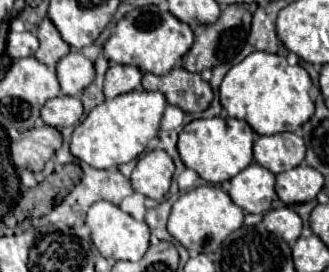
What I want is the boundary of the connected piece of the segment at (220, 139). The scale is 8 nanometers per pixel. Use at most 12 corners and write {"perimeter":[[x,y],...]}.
{"perimeter":[[237,118],[193,120],[183,164],[221,184],[253,162],[253,130]]}

